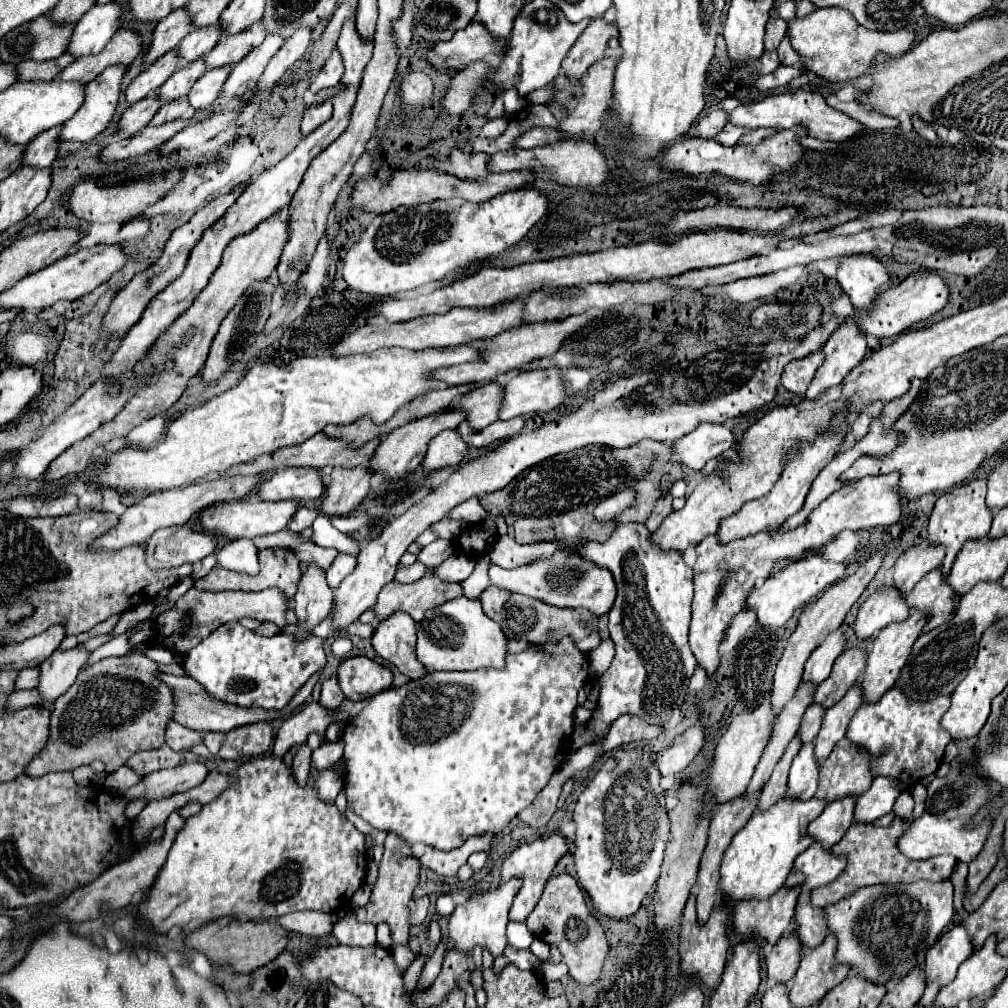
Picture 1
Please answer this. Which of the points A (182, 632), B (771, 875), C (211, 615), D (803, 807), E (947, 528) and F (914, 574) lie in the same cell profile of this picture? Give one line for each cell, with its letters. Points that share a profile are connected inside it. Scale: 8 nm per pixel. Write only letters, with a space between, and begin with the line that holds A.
A C
B D
E
F

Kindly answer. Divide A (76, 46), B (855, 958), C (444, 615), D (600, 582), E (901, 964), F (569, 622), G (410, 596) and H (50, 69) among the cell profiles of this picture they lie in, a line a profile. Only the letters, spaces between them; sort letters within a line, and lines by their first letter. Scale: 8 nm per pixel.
A
B E
C
D
F
G
H

